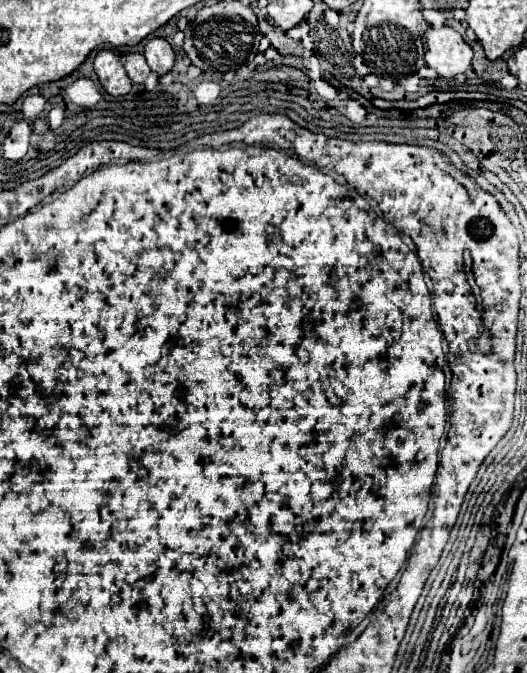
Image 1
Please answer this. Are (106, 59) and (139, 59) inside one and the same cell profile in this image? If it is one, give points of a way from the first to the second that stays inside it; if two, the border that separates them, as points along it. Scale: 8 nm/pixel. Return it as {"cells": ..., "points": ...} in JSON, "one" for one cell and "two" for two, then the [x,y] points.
{"cells":"two","points":[[123,56],[125,70],[127,71],[129,78],[131,78],[131,80],[134,83]]}

